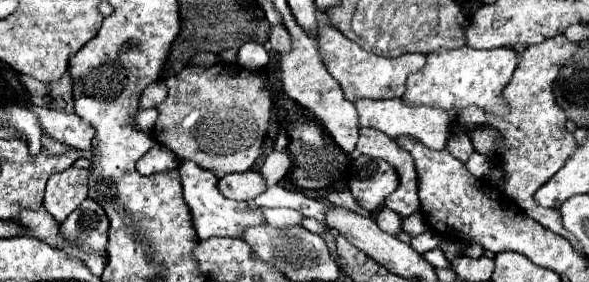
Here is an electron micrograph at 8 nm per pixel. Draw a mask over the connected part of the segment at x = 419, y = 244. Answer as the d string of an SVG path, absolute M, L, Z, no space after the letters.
M422 233L422 235L410 239L410 245L412 245L414 251L418 251L418 253L426 253L426 251L434 249L438 243L440 243L440 237L436 235L436 239L434 239L432 233Z

